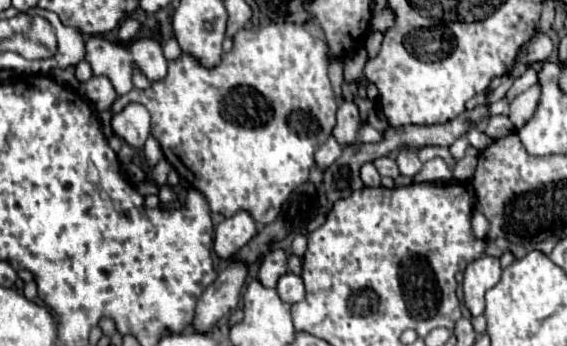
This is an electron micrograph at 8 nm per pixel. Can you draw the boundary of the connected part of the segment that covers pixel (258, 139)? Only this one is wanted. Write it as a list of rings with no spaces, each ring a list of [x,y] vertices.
[[[272,22],[272,24],[268,24],[268,26],[260,28],[260,30],[244,30],[242,28],[242,30],[238,30],[238,34],[234,34],[232,40],[234,40],[232,50],[222,54],[218,66],[206,68],[194,56],[182,52],[182,56],[178,60],[168,60],[166,78],[162,78],[158,82],[152,82],[150,88],[146,88],[146,90],[132,88],[128,94],[118,96],[114,100],[114,104],[112,104],[112,110],[118,112],[130,102],[138,102],[138,104],[146,106],[148,112],[150,112],[152,136],[156,136],[156,140],[160,142],[166,160],[172,164],[172,168],[178,172],[180,178],[184,178],[192,188],[196,188],[198,192],[204,194],[204,198],[208,200],[210,210],[218,212],[218,214],[224,214],[224,216],[234,216],[238,210],[248,210],[252,214],[252,218],[260,226],[266,226],[278,216],[278,212],[280,212],[282,204],[288,200],[290,192],[294,188],[298,188],[302,182],[308,180],[310,168],[314,166],[314,152],[322,142],[326,142],[326,138],[332,134],[332,128],[336,124],[338,102],[336,102],[336,96],[334,96],[332,86],[330,86],[330,78],[328,78],[328,46],[326,46],[324,40],[318,40],[318,38],[310,36],[300,24],[288,24],[288,22],[284,22],[284,24]]]

